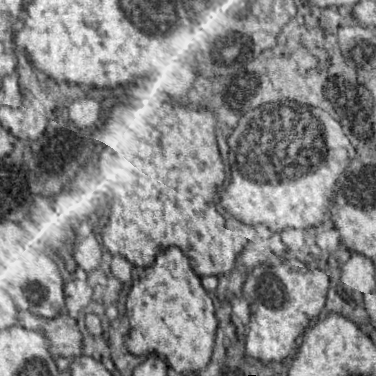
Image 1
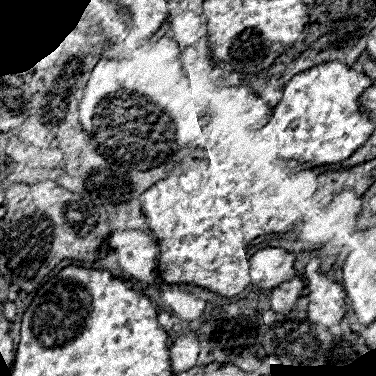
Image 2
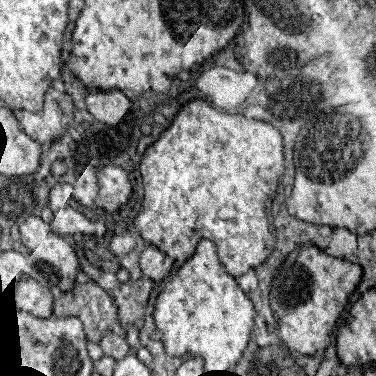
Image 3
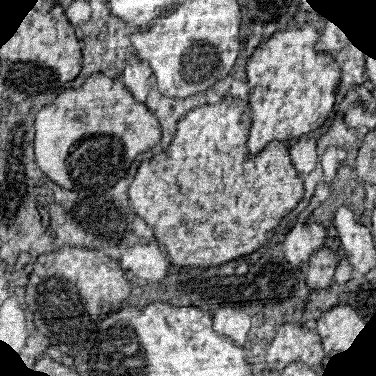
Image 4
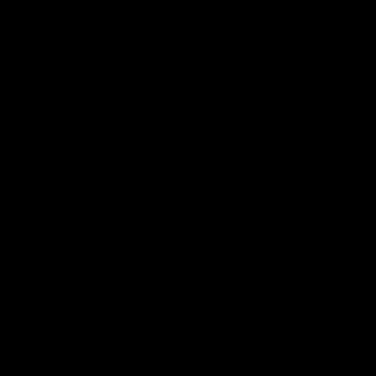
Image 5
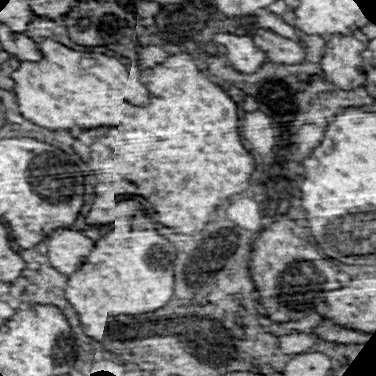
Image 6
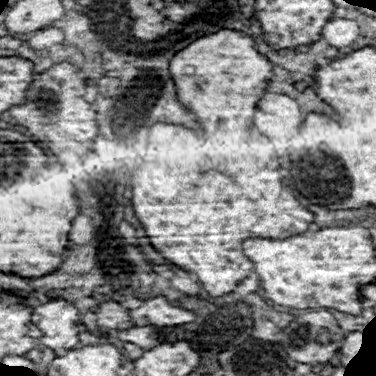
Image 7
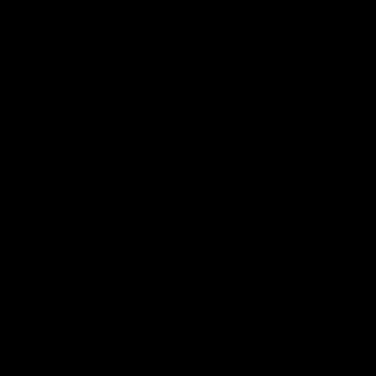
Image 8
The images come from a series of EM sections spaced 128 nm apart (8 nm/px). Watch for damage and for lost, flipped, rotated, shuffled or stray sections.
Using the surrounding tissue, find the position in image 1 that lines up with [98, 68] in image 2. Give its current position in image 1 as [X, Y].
[348, 145]

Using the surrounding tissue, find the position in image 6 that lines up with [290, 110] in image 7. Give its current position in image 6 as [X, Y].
[55, 251]

